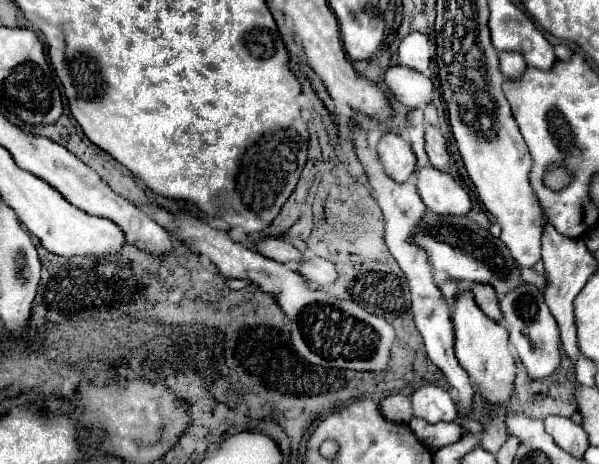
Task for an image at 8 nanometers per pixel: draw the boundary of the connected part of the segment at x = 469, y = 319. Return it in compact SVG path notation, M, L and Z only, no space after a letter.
M461 289L451 305L451 321L455 329L455 355L461 367L469 373L471 381L477 385L481 399L487 405L497 405L509 401L507 397L513 393L513 379L517 373L515 355L509 345L507 329L489 319L475 303L471 289Z

